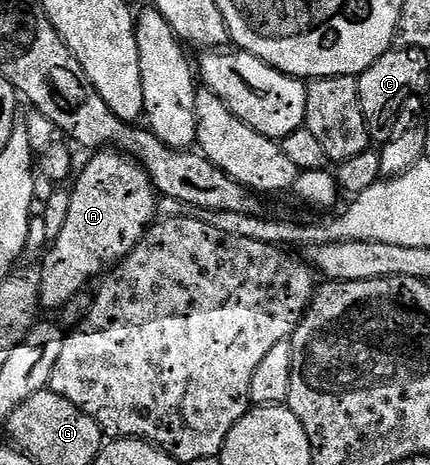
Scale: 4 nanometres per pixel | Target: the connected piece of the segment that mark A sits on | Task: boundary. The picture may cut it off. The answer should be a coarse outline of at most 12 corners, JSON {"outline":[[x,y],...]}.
{"outline":[[98,152],[40,265],[57,311],[155,221],[133,157]]}

